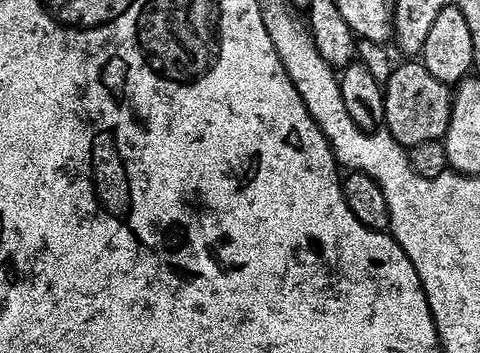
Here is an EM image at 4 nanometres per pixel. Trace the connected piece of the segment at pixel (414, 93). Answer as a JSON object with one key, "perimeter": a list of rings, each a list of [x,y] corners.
{"perimeter":[[[419,61],[400,62],[393,66],[390,77],[382,85],[384,89],[383,126],[392,134],[394,141],[401,143],[405,149],[419,145],[422,141],[443,140],[448,128],[448,115],[452,111],[453,88],[449,84],[438,81],[438,77],[433,77],[430,69],[426,69]]]}

